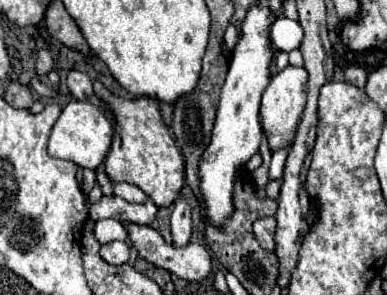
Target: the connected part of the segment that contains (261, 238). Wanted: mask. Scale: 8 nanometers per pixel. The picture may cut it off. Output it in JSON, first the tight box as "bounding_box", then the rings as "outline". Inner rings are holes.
{"bounding_box":[254,216,276,252],"outline":[[[274,216],[258,218],[254,222],[254,236],[264,250],[274,252],[274,230],[276,230],[276,218]]]}

